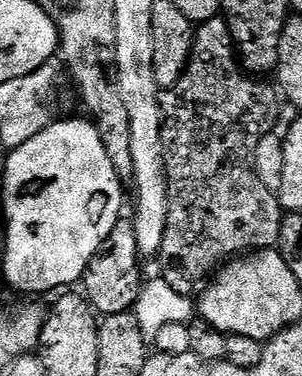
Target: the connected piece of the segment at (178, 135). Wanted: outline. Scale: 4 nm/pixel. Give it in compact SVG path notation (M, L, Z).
M217 17L199 24L199 26L195 28L192 37L190 61L186 65L182 77L173 87L161 90L160 92L160 112L164 118L162 121L164 176L168 178L168 216L166 217L166 225L168 228L162 237L162 245L160 246L160 254L158 256L160 271L158 271L158 275L159 278L166 281L166 285L171 285L178 293L182 293L183 295L189 297L195 296L201 284L203 284L217 268L229 262L233 257L239 257L253 251L272 249L280 242L280 226L284 223L285 212L281 208L277 192L266 189L266 185L262 185L262 181L256 172L256 150L258 149L258 141L262 141L262 137L271 135L277 130L276 122L280 119L280 103L282 104L282 99L278 94L277 88L273 86L271 82L268 82L269 84L264 82L268 81L260 77L253 77L249 72L244 70L237 56L236 44L232 41L232 34L228 28L228 22L222 17Z

